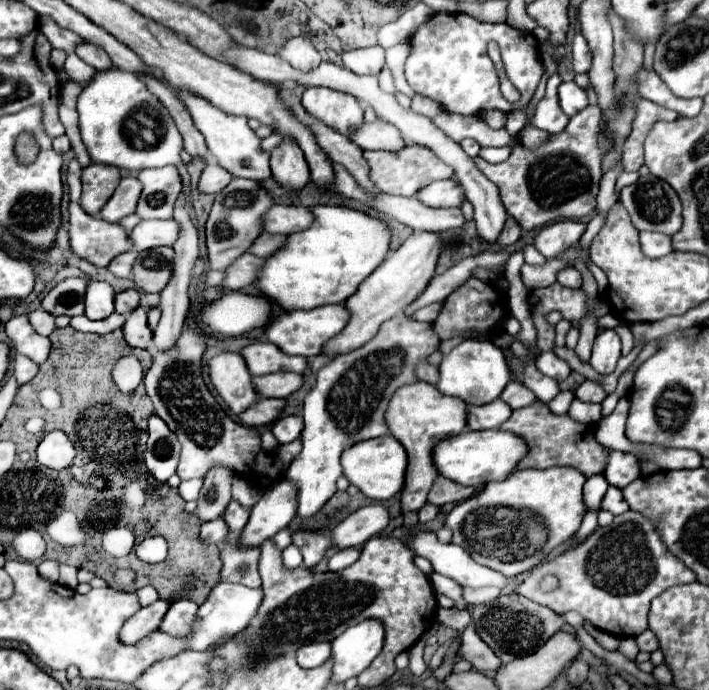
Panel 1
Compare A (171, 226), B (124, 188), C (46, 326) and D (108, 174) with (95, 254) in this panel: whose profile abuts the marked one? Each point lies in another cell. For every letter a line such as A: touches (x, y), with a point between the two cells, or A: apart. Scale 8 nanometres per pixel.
A: touches (131, 240)
B: touches (107, 220)
C: apart
D: touches (87, 212)

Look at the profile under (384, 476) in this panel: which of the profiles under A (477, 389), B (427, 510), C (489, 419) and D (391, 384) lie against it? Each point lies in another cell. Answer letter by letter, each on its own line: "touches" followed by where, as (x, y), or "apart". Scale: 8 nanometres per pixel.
A: apart
B: apart
C: apart
D: touches (355, 444)

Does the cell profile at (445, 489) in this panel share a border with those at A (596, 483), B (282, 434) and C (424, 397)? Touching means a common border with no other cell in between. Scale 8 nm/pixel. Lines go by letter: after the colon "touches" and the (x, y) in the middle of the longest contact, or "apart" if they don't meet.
A: apart
B: apart
C: touches (430, 488)

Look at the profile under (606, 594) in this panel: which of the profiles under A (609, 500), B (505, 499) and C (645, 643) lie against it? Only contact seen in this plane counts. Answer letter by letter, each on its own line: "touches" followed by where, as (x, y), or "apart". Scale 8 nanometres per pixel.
A: touches (622, 513)
B: touches (540, 563)
C: touches (640, 633)

